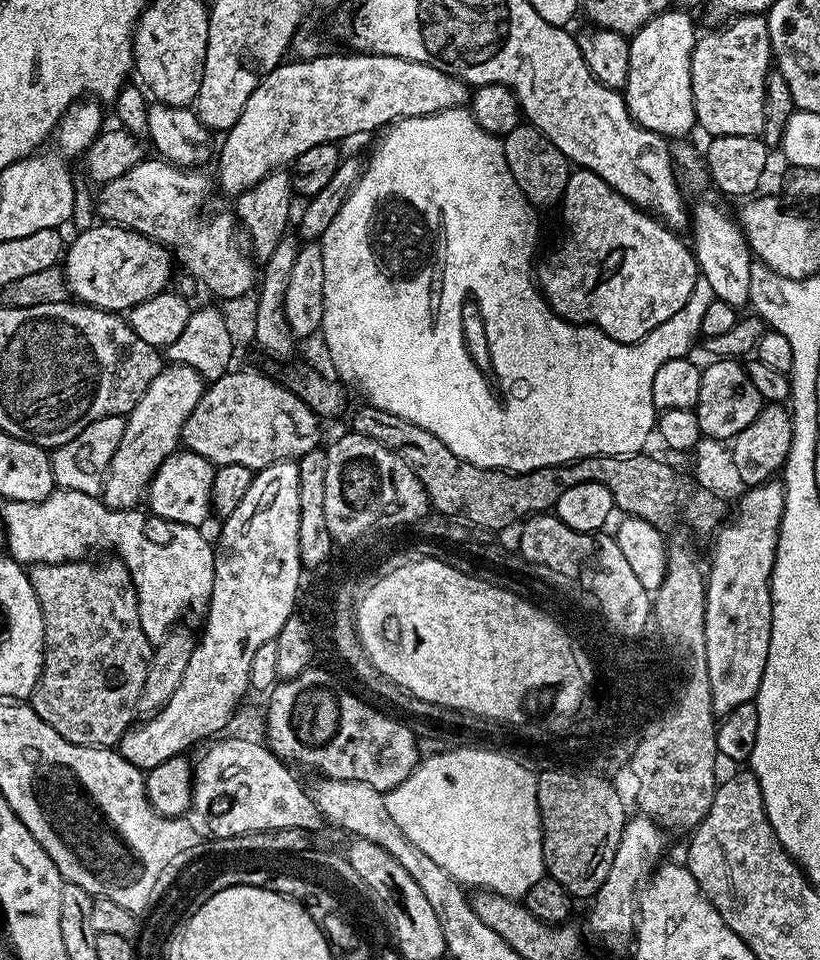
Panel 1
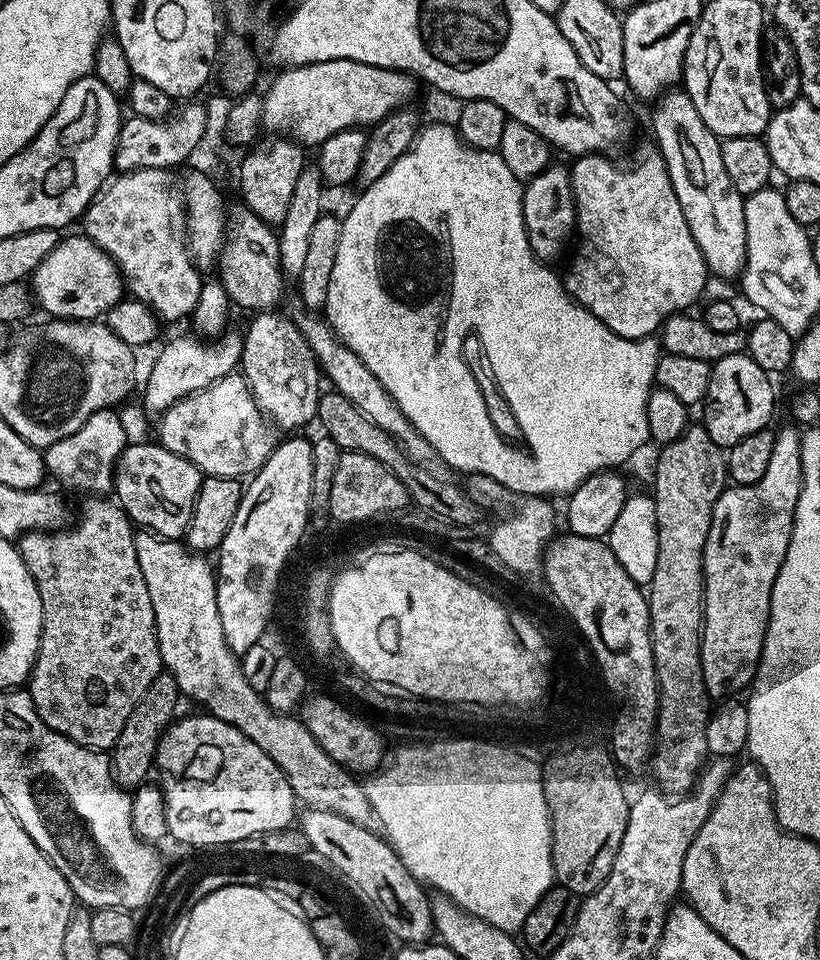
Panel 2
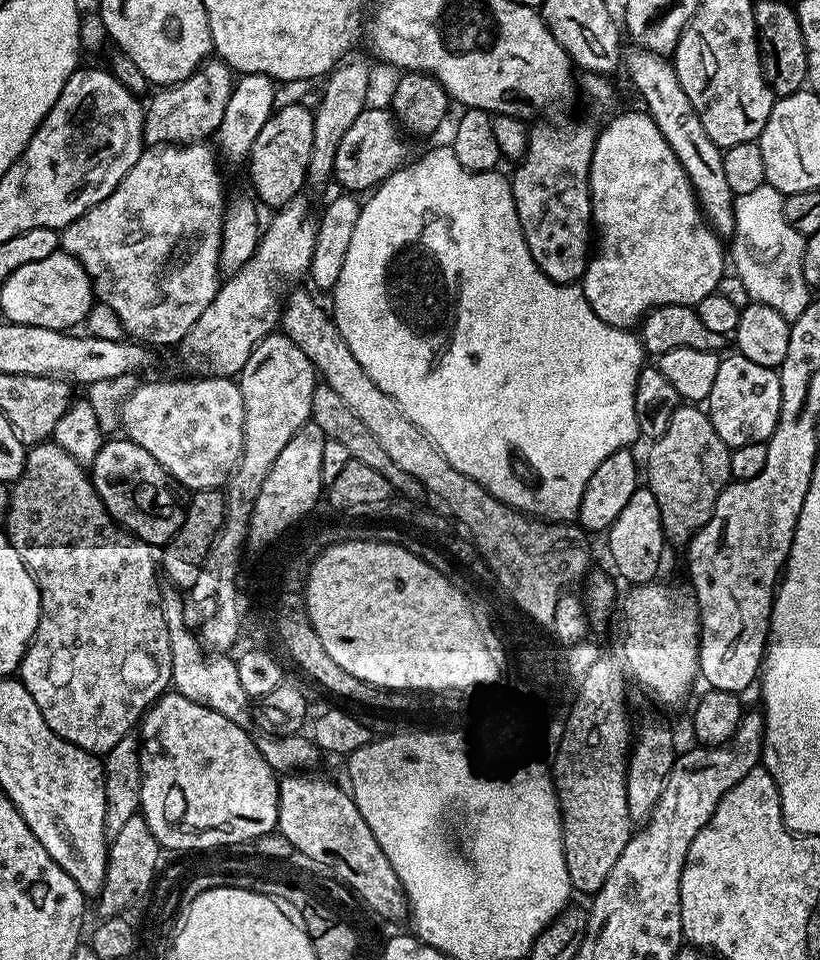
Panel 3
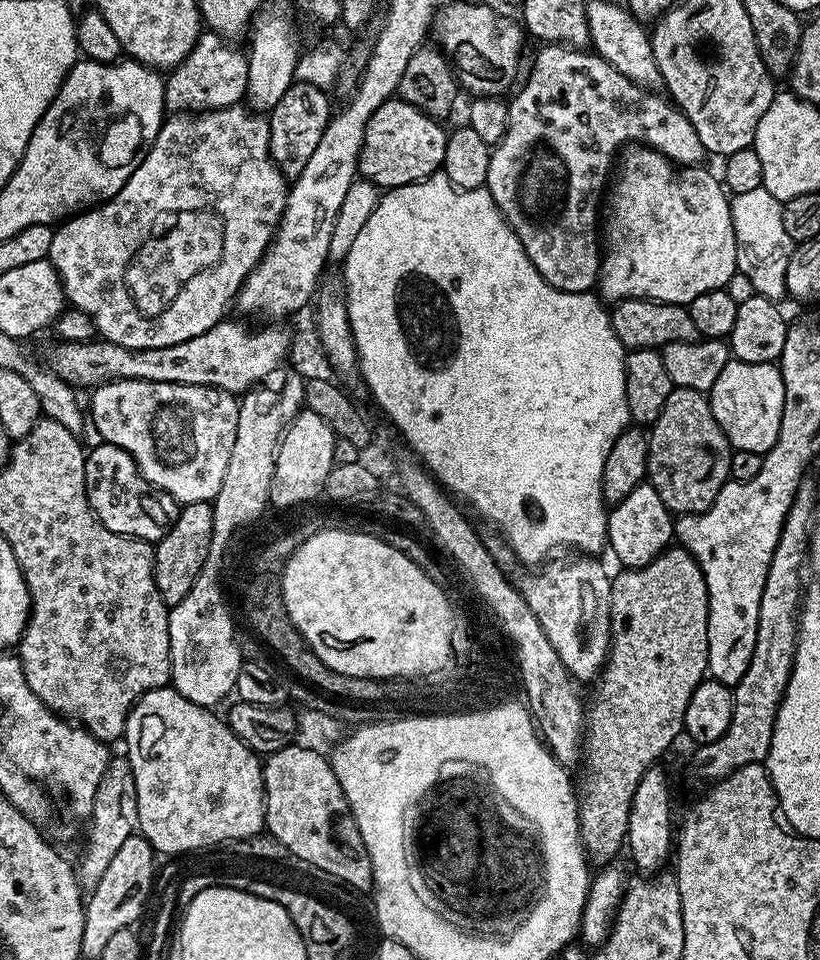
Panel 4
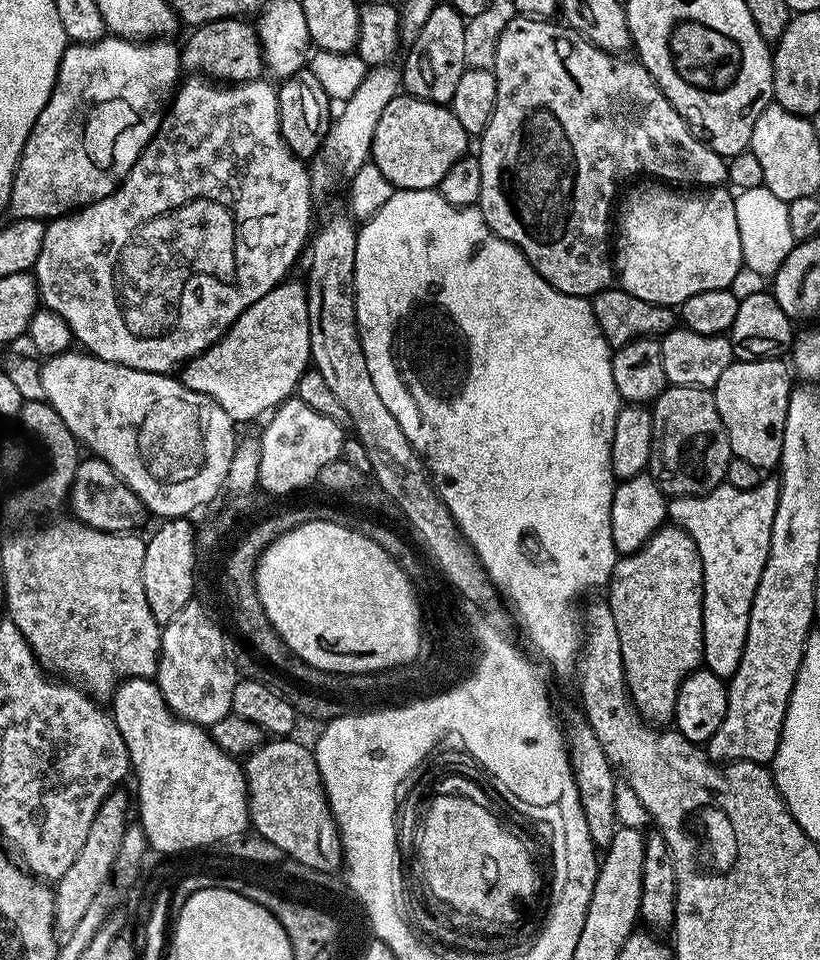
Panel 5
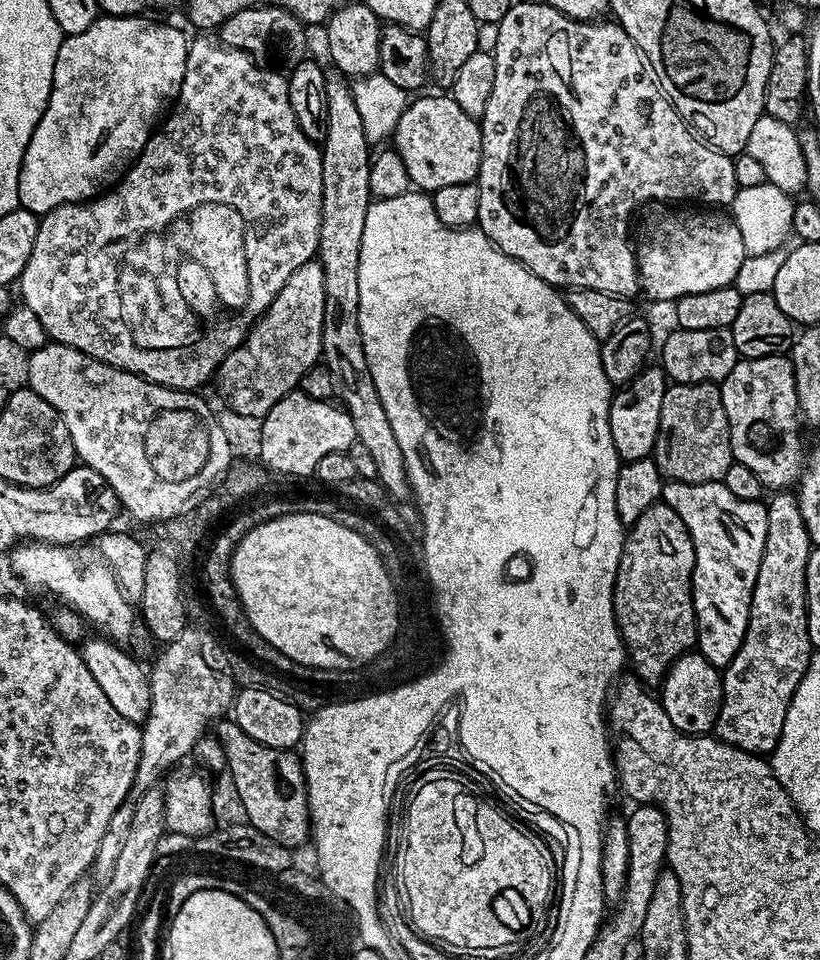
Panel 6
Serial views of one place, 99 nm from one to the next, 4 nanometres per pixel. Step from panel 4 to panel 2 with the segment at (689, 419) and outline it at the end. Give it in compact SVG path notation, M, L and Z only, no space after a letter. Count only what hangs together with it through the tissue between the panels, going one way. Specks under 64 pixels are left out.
M703 423L688 426L683 434L659 449L654 479L650 489L656 502L658 522L658 562L654 578L647 589L648 629L652 635L652 657L656 667L656 682L660 690L660 710L656 718L656 742L650 772L656 775L661 789L668 794L684 794L693 787L710 753L706 746L706 722L710 697L704 685L700 643L704 637L704 551L710 534L714 506L724 492L728 480L725 449L717 446Z

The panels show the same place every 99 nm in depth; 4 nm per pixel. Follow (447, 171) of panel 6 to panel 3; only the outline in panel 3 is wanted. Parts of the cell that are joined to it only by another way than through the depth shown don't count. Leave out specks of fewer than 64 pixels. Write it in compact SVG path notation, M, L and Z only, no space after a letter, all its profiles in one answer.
M365 106L362 114L354 118L354 126L350 126L334 154L332 175L348 194L371 193L386 178L390 178L390 174L403 168L409 159L408 148L404 145L405 137L397 125L396 117L387 107L372 107Z

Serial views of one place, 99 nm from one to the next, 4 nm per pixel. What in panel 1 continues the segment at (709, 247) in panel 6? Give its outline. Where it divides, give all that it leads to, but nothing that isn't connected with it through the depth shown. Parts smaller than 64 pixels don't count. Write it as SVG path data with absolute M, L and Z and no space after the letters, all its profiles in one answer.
M576 168L569 171L568 181L566 182L566 190L564 191L564 199L562 201L562 209L564 208L564 224L568 227L569 236L545 258L544 261L537 263L534 268L534 279L540 289L541 296L544 301L552 307L553 312L564 320L569 320L571 324L577 326L591 326L599 328L605 332L610 338L614 338L623 344L637 344L642 337L650 334L650 330L654 330L658 326L662 326L662 322L666 322L670 318L674 318L674 314L678 314L678 310L682 310L682 306L686 306L686 302L690 298L690 294L694 290L694 282L698 278L698 269L696 267L696 257L692 255L692 249L687 243L684 244L679 240L677 233L669 228L667 224L661 222L657 217L647 213L642 208L631 204L625 196L618 194L618 190L614 190L606 182L602 182L602 178L598 178L598 174L594 174L585 168Z

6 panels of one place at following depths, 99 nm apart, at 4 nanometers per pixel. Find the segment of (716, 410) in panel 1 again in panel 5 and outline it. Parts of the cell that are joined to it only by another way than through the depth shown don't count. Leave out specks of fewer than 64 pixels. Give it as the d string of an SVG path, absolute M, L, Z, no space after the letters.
M780 358L733 359L732 364L726 366L726 370L722 370L722 378L718 378L714 395L718 414L722 418L722 426L726 426L728 431L735 459L750 462L750 466L758 466L761 470L775 469L779 465L786 406L793 387L794 380L790 375L789 365Z

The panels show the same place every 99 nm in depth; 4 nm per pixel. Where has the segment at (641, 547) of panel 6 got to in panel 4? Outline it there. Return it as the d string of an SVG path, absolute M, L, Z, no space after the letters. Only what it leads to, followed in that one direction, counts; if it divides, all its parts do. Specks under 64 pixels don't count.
M669 546L661 552L658 558L654 558L654 562L650 562L641 568L624 568L623 570L620 570L620 573L615 573L615 575L612 576L612 593L610 594L610 630L612 631L612 645L608 648L608 658L605 660L603 669L598 679L595 681L594 687L596 687L596 693L592 696L592 705L589 703L586 708L582 760L585 765L588 763L588 789L586 789L584 793L581 791L578 796L578 811L580 813L578 839L584 843L584 851L588 860L596 866L603 866L609 862L615 861L617 859L616 855L618 855L619 852L621 855L622 849L625 847L628 839L628 819L630 818L630 806L632 805L632 799L634 798L634 790L638 790L638 782L642 782L642 774L646 774L646 770L653 767L653 765L659 761L656 759L658 759L659 756L679 738L679 736L682 736L682 733L684 732L684 719L686 718L686 706L690 706L690 694L694 694L694 690L697 686L706 679L706 673L708 670L708 591L706 590L706 578L702 574L698 562L686 549L679 546Z

